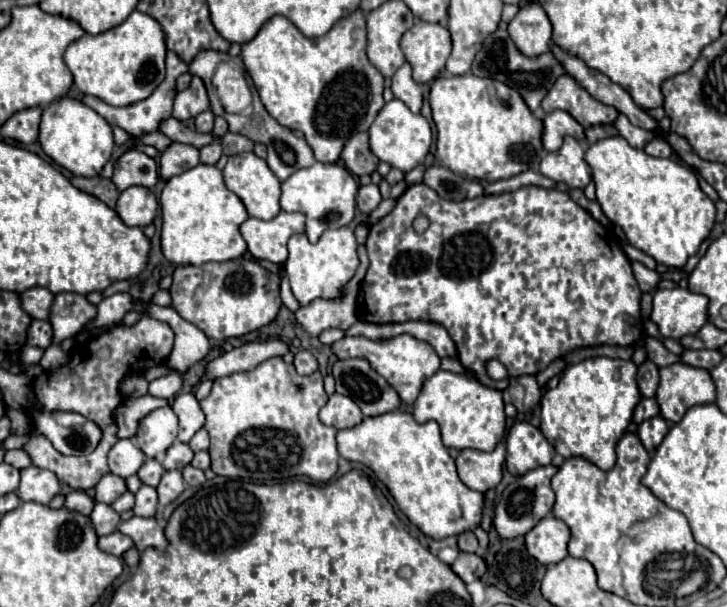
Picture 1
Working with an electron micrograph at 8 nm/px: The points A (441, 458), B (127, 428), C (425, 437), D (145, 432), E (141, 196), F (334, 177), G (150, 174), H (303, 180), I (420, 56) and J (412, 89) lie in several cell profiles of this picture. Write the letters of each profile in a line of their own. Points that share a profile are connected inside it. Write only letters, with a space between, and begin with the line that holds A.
A C
B
D
E
F H
G
I
J

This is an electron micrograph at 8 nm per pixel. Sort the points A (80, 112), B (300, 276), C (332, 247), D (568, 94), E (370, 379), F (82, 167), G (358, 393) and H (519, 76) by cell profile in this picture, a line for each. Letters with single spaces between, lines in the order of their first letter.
A F
B C
D
E G
H

